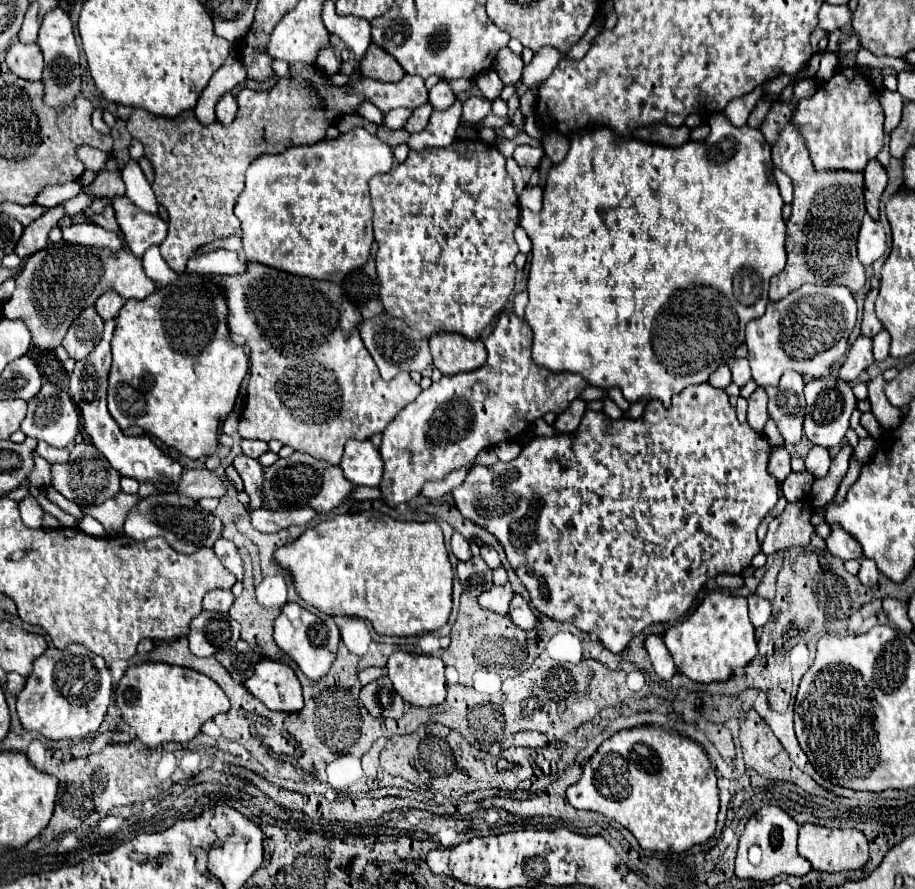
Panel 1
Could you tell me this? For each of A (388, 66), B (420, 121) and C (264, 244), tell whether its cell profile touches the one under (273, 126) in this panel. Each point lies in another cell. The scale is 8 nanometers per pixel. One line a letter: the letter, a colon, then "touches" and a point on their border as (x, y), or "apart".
A: touches (383, 80)
B: touches (420, 106)
C: touches (252, 163)

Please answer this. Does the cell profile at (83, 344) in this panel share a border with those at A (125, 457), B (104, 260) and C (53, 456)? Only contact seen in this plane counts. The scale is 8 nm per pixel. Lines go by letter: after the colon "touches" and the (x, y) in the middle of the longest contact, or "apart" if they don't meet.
A: touches (96, 345)
B: touches (72, 322)
C: apart

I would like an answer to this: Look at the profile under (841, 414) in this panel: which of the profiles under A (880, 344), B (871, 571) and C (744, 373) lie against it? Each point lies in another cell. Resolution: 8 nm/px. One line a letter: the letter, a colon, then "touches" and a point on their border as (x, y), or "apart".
A: apart
B: apart
C: apart

